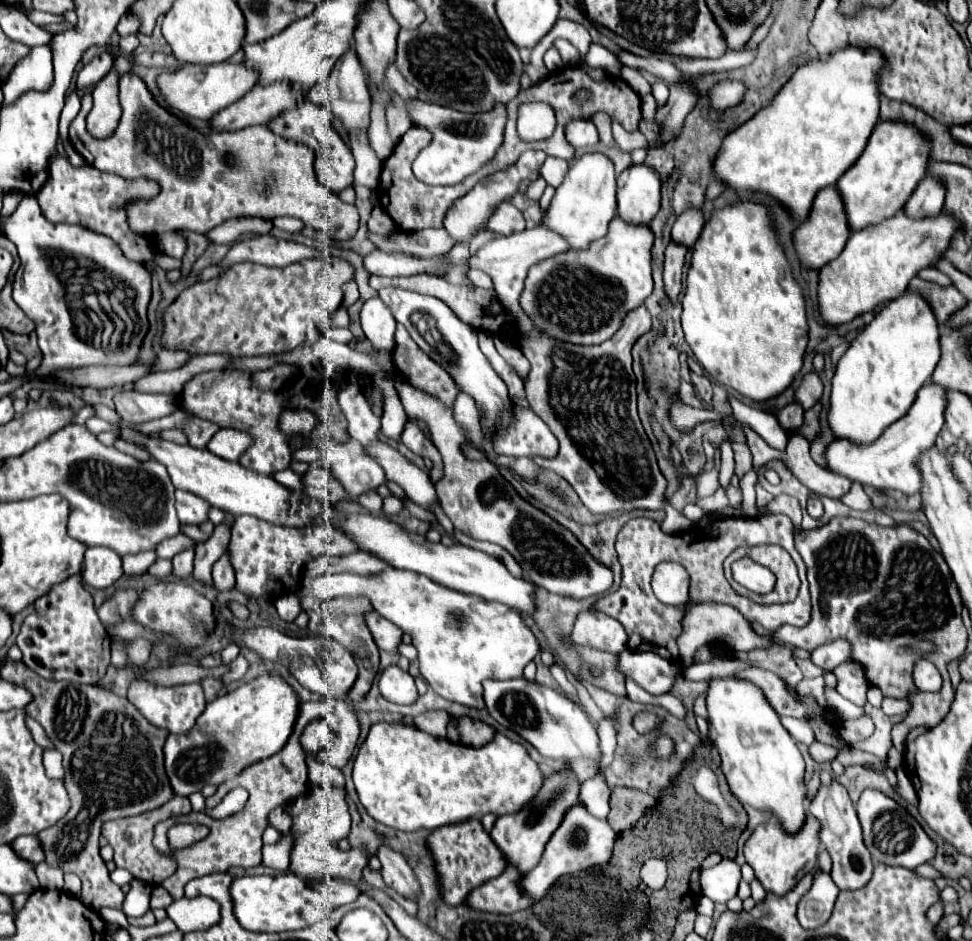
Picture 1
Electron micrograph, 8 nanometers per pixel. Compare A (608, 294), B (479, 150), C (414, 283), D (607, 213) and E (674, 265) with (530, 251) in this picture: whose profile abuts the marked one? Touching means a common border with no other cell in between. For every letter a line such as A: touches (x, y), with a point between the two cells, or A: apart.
A: touches (524, 284)
B: apart
C: touches (498, 298)
D: touches (557, 234)
E: apart

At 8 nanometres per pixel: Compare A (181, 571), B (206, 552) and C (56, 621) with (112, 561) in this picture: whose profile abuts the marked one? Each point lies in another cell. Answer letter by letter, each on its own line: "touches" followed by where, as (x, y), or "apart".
A: apart
B: apart
C: touches (82, 579)

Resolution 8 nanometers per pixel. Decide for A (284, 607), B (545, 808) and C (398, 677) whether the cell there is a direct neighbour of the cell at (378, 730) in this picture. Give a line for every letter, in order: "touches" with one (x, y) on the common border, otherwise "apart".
A: apart
B: touches (527, 804)
C: apart

